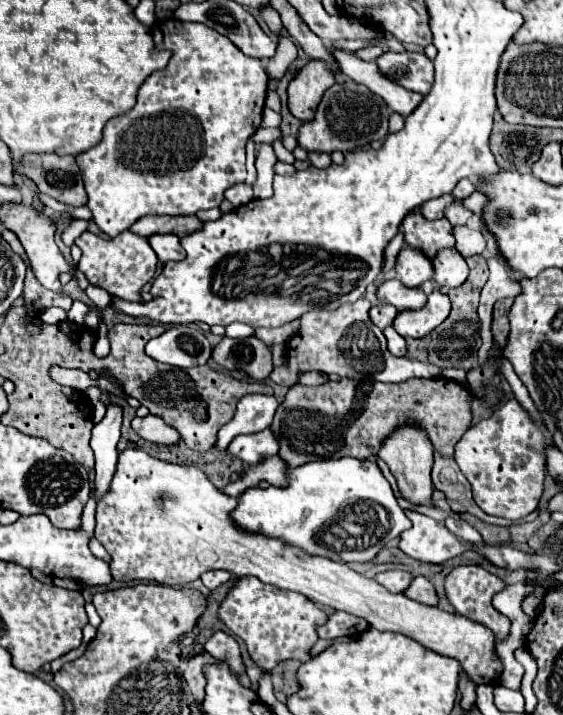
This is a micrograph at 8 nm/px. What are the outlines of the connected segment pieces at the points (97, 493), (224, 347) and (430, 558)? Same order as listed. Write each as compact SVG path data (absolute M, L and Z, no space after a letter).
M109 403L103 421L93 427L91 449L95 453L95 491L93 491L95 501L101 501L101 497L109 491L111 479L115 475L121 421L123 421L123 405Z
M255 335L245 339L223 337L213 349L213 361L227 371L239 371L255 381L265 381L273 371L271 349Z
M405 509L405 515L413 521L413 527L401 533L399 547L413 559L421 559L425 563L443 563L471 547L471 543L463 543L447 529L441 529L441 525L427 515L413 513L411 509Z

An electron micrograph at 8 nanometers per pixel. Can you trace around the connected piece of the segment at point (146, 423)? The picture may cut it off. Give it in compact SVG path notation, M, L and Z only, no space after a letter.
M147 415L147 417L135 417L131 421L131 427L135 429L135 433L147 441L153 441L153 443L161 443L161 445L173 445L173 443L179 443L181 437L179 433L169 427L161 417L157 415Z

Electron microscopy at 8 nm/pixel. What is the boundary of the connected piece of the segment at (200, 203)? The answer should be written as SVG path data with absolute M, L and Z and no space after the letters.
M165 17L165 19L155 21L151 25L151 35L153 35L153 41L155 41L155 49L167 49L167 51L173 53L171 59L169 59L169 65L163 71L155 71L145 79L145 83L139 87L135 107L131 111L123 113L123 115L113 117L105 125L103 137L95 147L91 147L91 149L83 151L81 155L77 155L77 165L81 169L85 191L89 195L87 207L93 213L93 221L109 237L115 237L121 231L129 229L143 215L195 215L201 209L219 207L221 201L223 201L225 189L235 185L235 183L245 181L245 177L247 177L245 143L259 129L261 119L263 119L263 107L265 107L265 95L267 95L267 75L263 71L261 61L257 61L255 57L245 57L245 53L241 53L241 49L237 49L237 45L233 45L225 35L221 35L215 29L209 29L207 25L201 25L201 23L185 23L185 21L179 21L179 19L173 19L173 17Z

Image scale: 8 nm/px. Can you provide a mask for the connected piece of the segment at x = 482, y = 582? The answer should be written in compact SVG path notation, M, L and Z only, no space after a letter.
M459 565L459 567L453 567L453 571L445 577L445 595L459 615L487 625L495 633L495 639L503 641L509 635L511 621L507 617L501 617L501 613L497 613L497 609L493 609L491 601L499 593L499 589L505 589L505 585L507 583L503 579L485 571L479 565Z

